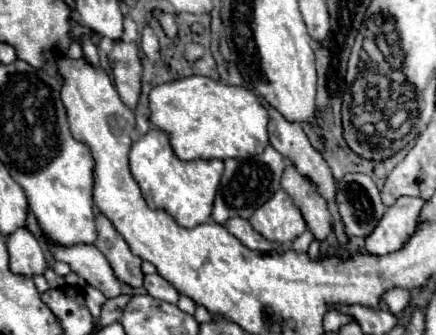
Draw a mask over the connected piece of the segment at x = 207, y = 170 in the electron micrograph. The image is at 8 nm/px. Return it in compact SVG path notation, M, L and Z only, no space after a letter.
M150 128L138 142L132 144L130 172L134 180L140 184L142 194L150 208L164 208L176 218L180 226L194 228L210 218L214 196L224 172L224 162L222 160L184 162L174 154L168 134L158 128Z

